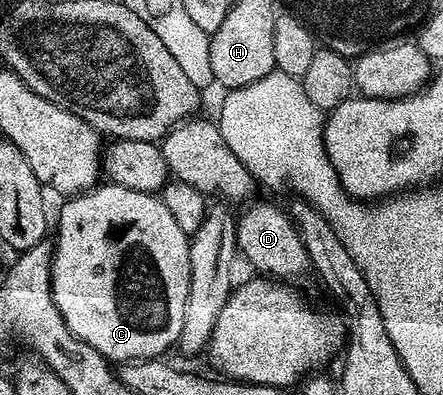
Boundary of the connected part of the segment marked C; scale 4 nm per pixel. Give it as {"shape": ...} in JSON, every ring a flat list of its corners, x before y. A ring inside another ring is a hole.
{"shape":[[101,183,95,188,81,192,63,201,60,217,54,220,54,247,52,250,52,297,66,322,66,326,86,346,94,346,98,354,102,354,109,362,123,362,125,360,150,360,163,357,168,347,175,345,182,334,182,322,186,322,186,294,190,290,190,254,188,253,189,236,187,236,174,222,170,210,160,201,159,195,138,190,126,190,126,186]]}

